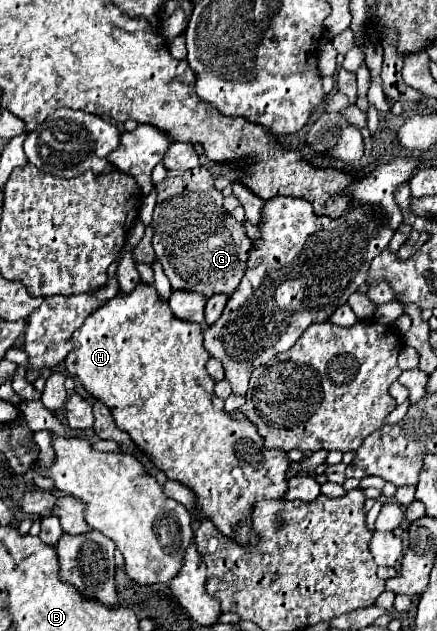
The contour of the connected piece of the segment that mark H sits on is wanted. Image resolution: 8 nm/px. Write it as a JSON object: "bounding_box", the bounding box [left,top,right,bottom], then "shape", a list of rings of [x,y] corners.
{"bounding_box":[65,283,291,549],"shape":[[[139,283],[133,293],[129,293],[129,295],[121,295],[121,293],[119,293],[115,299],[107,301],[103,307],[99,307],[95,313],[91,313],[91,315],[85,319],[85,323],[81,325],[81,329],[73,333],[73,343],[77,345],[77,349],[75,349],[73,353],[69,353],[69,357],[65,359],[65,369],[69,371],[69,375],[77,377],[77,381],[81,383],[81,387],[83,387],[91,397],[103,401],[103,403],[111,409],[117,427],[123,429],[123,431],[127,431],[127,433],[131,435],[133,443],[135,443],[143,453],[147,453],[147,455],[153,459],[153,465],[155,465],[159,471],[163,471],[163,473],[167,475],[167,479],[179,481],[179,483],[187,485],[187,487],[195,493],[197,505],[195,505],[193,519],[199,521],[199,523],[205,521],[205,519],[209,519],[209,521],[213,521],[213,525],[215,525],[221,533],[225,533],[227,537],[237,539],[237,543],[243,545],[245,549],[253,549],[253,547],[257,545],[257,541],[259,541],[259,535],[253,533],[253,529],[251,529],[251,521],[253,521],[251,509],[253,509],[253,505],[255,505],[257,501],[263,501],[263,499],[285,499],[285,493],[287,493],[287,489],[289,489],[289,487],[287,487],[287,475],[285,475],[285,473],[287,473],[287,469],[289,469],[289,465],[291,465],[291,459],[287,457],[287,453],[281,453],[279,449],[265,449],[265,447],[263,447],[263,441],[261,441],[261,437],[259,437],[259,433],[257,433],[257,429],[255,429],[255,425],[253,425],[249,419],[245,419],[239,411],[227,413],[227,411],[223,409],[223,403],[225,403],[225,401],[215,395],[215,391],[213,391],[215,381],[213,381],[213,379],[207,375],[207,371],[205,371],[205,363],[209,361],[209,353],[207,353],[207,349],[203,347],[201,325],[195,325],[195,323],[181,321],[181,319],[173,317],[167,301],[161,301],[161,299],[159,299],[155,287],[149,287],[149,285],[145,285],[145,283]]]}

